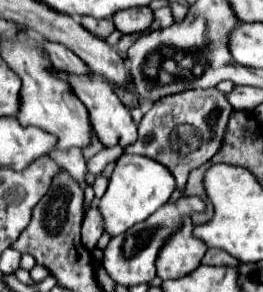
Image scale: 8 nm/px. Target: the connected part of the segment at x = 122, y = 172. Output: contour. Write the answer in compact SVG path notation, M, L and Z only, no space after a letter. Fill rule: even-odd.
M122 154L110 176L106 194L98 200L98 210L102 214L104 232L110 236L116 236L132 228L134 224L146 220L150 214L154 214L160 206L168 202L174 188L176 188L176 182L172 180L172 174L160 162L148 160L144 156Z

